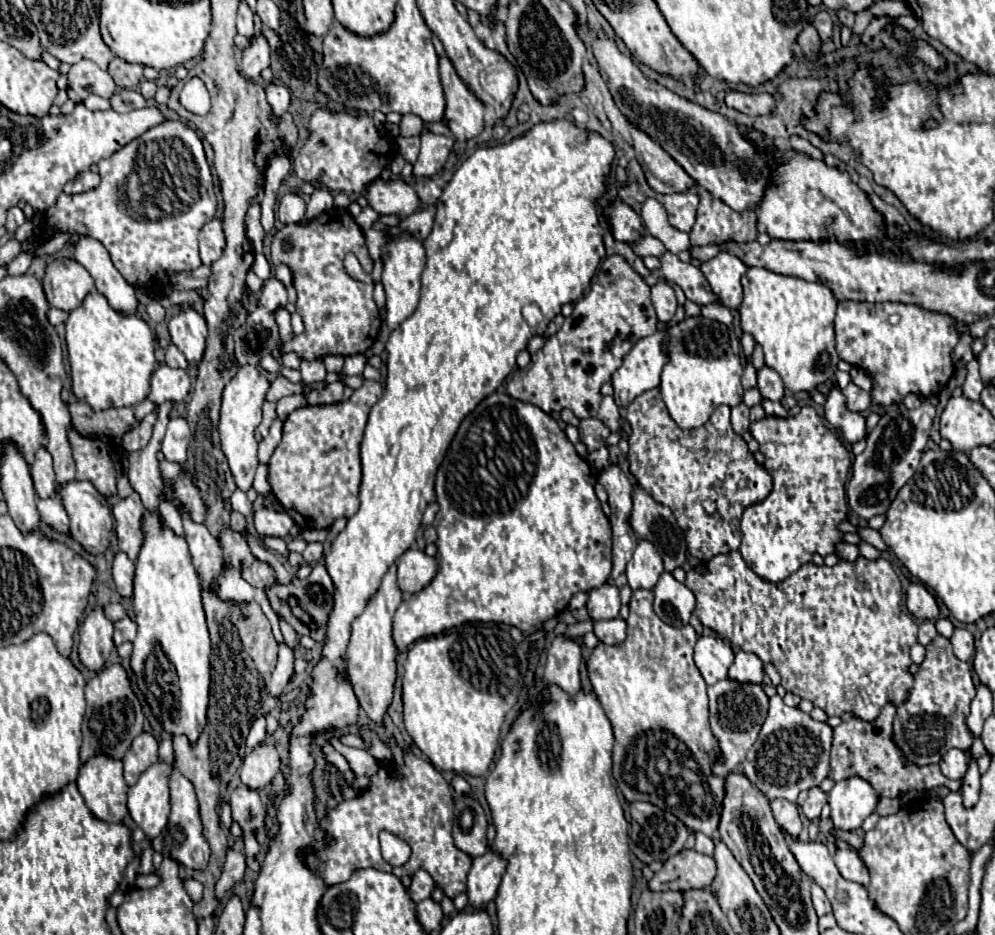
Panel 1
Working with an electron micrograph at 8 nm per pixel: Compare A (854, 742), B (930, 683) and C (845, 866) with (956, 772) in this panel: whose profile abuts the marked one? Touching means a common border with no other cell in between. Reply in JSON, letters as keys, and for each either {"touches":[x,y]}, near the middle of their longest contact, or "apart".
{"A":{"touches":[945,775]},"B":{"touches":[950,749]},"C":"apart"}

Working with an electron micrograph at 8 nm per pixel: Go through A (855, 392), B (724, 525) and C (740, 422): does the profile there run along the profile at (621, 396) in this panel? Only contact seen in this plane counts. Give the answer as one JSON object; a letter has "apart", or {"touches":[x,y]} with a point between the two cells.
{"A":"apart","B":{"touches":[639,395]},"C":"apart"}

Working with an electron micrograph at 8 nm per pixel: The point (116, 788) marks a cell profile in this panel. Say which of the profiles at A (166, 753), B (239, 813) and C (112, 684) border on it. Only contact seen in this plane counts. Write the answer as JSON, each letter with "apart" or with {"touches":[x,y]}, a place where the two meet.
{"A":"apart","B":"apart","C":{"touches":[102,753]}}

